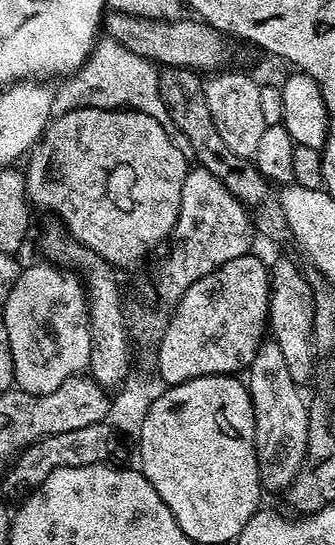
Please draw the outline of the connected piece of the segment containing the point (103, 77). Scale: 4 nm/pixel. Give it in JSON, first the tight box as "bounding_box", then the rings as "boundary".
{"bounding_box":[53,36,191,158],"boundary":[[[107,36],[97,40],[84,65],[67,78],[64,84],[68,85],[56,89],[53,114],[59,115],[71,109],[135,109],[137,113],[150,115],[150,119],[158,122],[166,135],[170,135],[170,143],[174,143],[174,147],[178,147],[184,157],[191,158],[190,140],[171,121],[167,103],[161,97],[161,70],[157,68],[152,73],[140,73],[140,69],[112,69],[114,41]]]}

